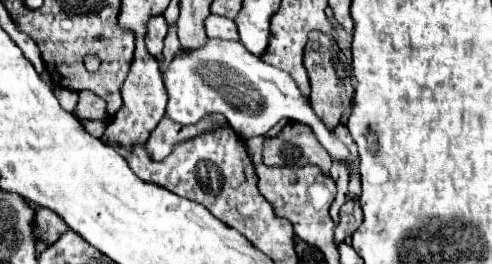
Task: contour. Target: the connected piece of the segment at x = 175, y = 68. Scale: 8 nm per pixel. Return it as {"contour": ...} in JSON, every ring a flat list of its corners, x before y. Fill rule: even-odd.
{"contour":[[209,39,207,45,197,51,179,51,163,73,163,83,169,95,167,117,181,125,193,125,205,115,219,113,229,121,241,139,247,139,257,135,265,137,281,119,299,121,311,127,333,161,345,165,351,165,353,161,347,147,315,115,309,97,299,91,297,83,285,71,275,69,249,53,239,41]]}

